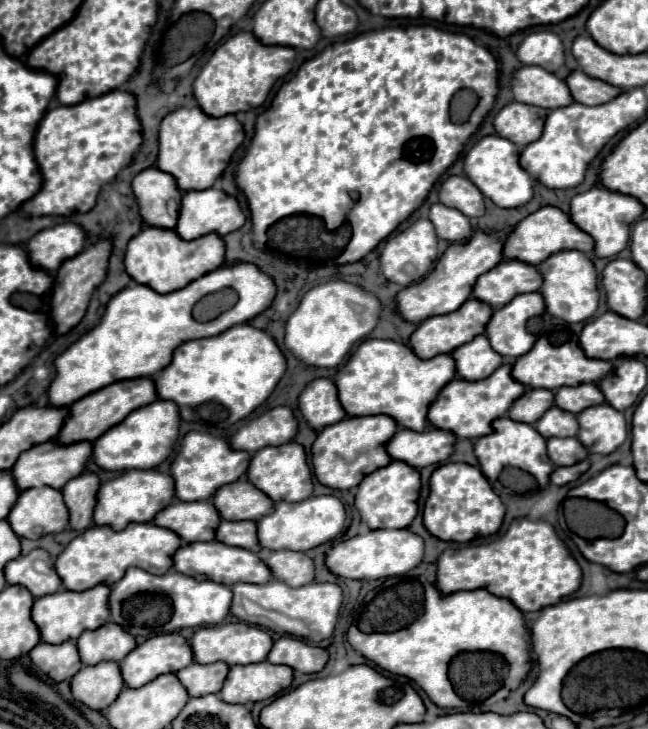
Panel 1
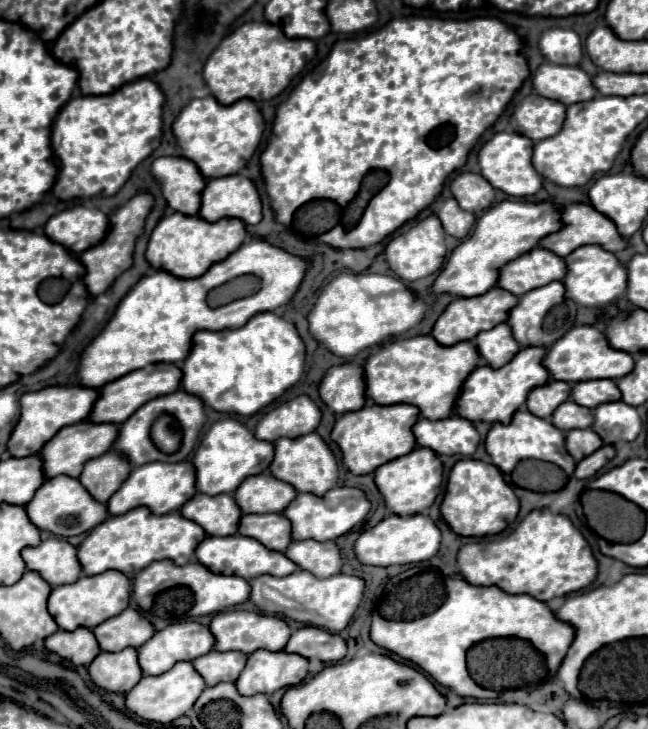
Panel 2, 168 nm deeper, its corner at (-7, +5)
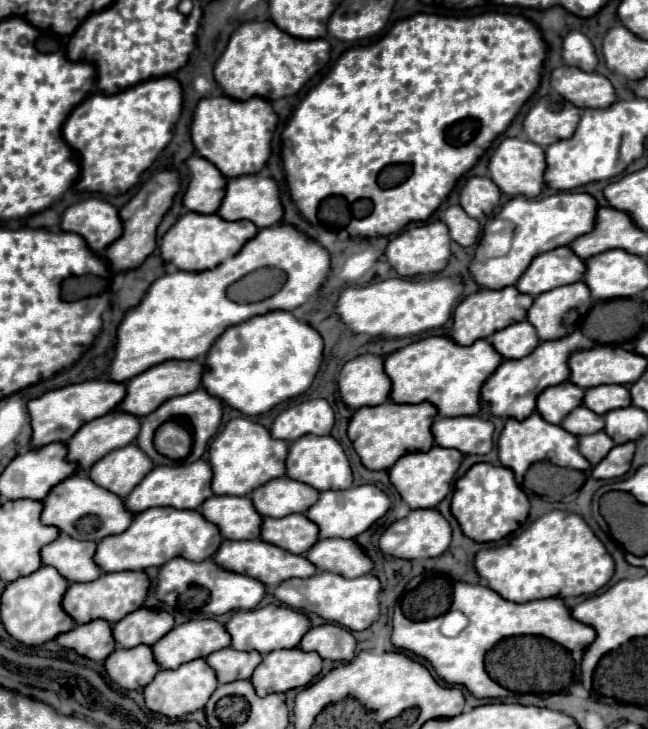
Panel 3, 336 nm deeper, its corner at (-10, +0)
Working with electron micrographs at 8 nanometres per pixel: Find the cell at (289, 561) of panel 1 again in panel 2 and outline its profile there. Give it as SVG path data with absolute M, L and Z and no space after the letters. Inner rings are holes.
M302 540L292 542L284 552L298 568L314 574L316 578L328 578L340 572L342 558L334 542Z

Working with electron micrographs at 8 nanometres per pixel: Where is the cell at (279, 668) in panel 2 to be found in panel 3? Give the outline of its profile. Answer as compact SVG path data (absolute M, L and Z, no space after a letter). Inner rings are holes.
M299 647L277 649L263 657L263 663L255 669L251 683L259 695L305 687L321 673L321 663L323 659L315 651L305 653Z

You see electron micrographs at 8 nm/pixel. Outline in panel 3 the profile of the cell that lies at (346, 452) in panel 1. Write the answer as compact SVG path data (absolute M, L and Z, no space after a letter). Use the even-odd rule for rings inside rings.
M385 401L375 407L361 407L353 415L347 433L367 469L391 469L399 457L413 451L429 451L435 445L431 433L431 423L435 415L437 407L431 403L399 405L393 401Z

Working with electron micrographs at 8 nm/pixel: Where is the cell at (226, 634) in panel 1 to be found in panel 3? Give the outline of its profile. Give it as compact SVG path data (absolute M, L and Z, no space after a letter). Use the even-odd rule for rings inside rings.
M265 605L261 609L251 611L237 611L229 623L225 625L229 635L233 637L231 647L239 651L259 651L261 655L267 655L275 649L293 649L299 645L303 635L309 631L309 617L297 609L283 607L283 605Z

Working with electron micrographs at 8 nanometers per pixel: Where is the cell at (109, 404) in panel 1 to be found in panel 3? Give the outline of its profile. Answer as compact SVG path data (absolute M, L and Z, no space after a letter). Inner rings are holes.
M165 361L161 365L155 365L147 373L141 373L133 377L131 381L127 381L127 395L121 401L119 409L137 417L145 417L151 411L155 411L161 403L165 403L167 399L177 397L177 395L187 395L199 389L201 377L205 371L207 371L205 363L197 363L197 361Z

